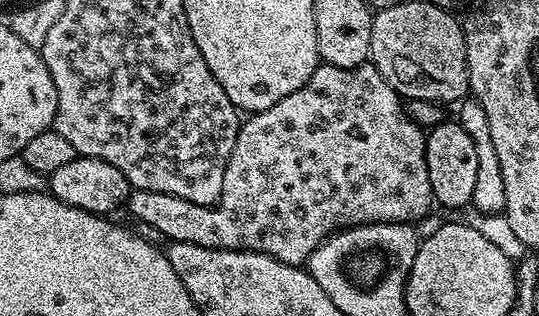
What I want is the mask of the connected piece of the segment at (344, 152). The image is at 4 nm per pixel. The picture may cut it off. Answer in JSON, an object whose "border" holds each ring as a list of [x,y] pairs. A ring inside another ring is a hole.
{"border":[[[321,64],[316,71],[290,96],[282,96],[278,104],[265,110],[249,113],[240,123],[240,131],[234,140],[234,148],[230,152],[230,160],[226,164],[226,176],[222,176],[222,192],[213,206],[194,204],[190,200],[182,200],[182,196],[170,196],[166,192],[150,192],[149,190],[133,189],[128,195],[126,210],[129,210],[138,221],[152,230],[157,230],[169,243],[189,242],[215,250],[253,250],[259,254],[270,256],[274,260],[282,260],[291,266],[304,266],[309,256],[318,249],[321,242],[333,232],[350,226],[363,226],[370,222],[402,222],[416,224],[419,218],[424,218],[434,207],[430,172],[426,168],[426,134],[408,116],[405,103],[390,84],[381,76],[376,67],[371,64],[355,66],[347,70],[337,66]]]}

